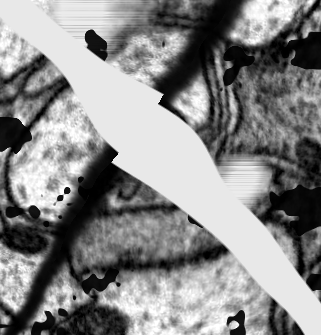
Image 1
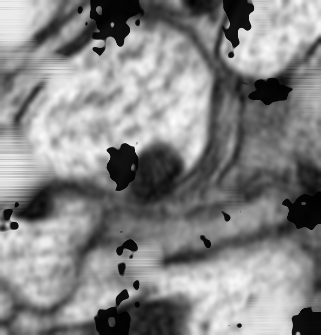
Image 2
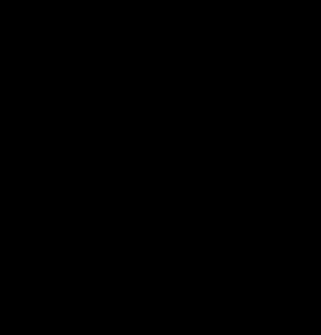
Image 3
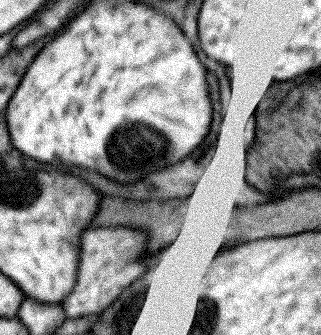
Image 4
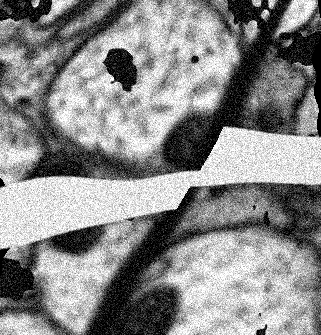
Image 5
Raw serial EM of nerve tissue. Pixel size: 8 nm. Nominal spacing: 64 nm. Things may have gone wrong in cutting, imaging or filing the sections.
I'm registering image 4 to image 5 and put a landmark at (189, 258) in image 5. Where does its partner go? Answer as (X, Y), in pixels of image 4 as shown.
(232, 268)

